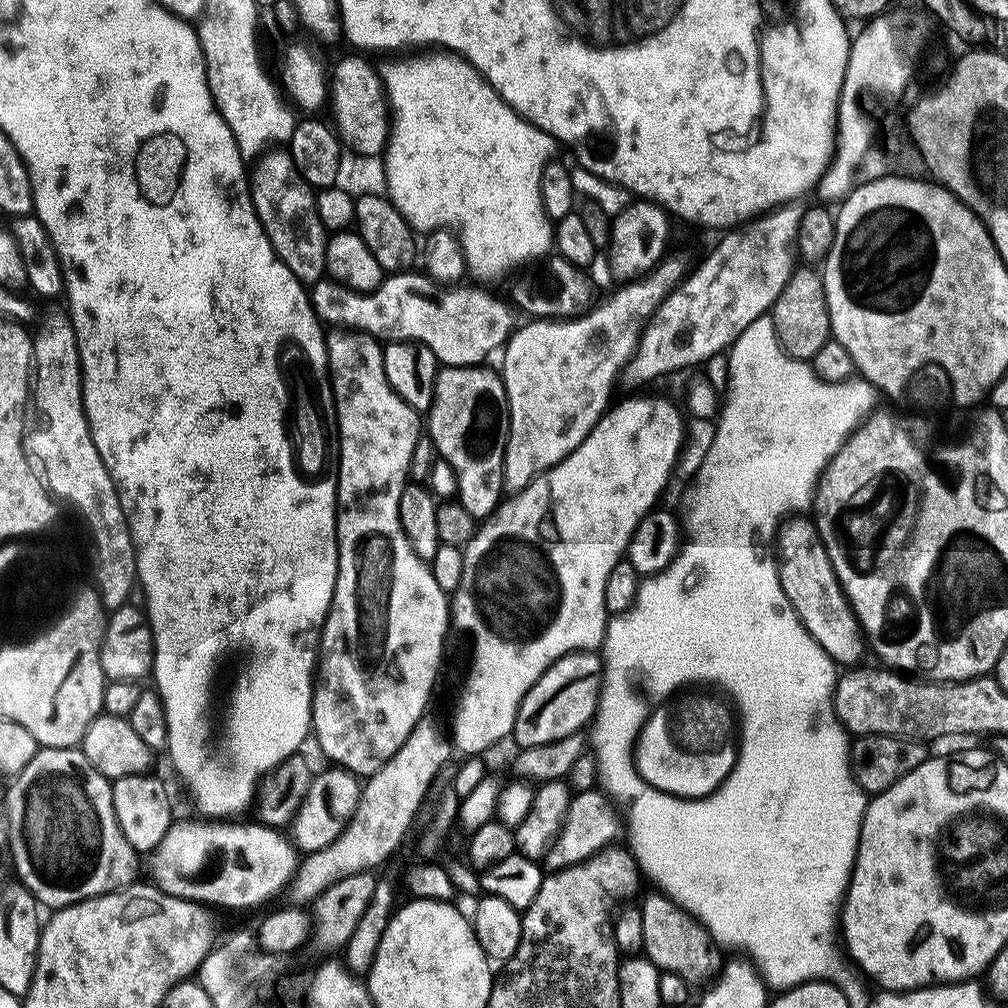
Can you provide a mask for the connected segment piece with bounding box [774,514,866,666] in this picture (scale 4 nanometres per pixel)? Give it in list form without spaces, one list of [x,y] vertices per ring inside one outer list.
[[[804,514],[785,519],[774,541],[774,548],[778,553],[780,585],[790,606],[804,624],[804,629],[820,643],[822,650],[826,650],[828,657],[836,661],[837,665],[859,665],[856,663],[863,658],[864,648],[866,652],[866,637],[860,630],[852,604],[834,574],[830,554],[826,554],[826,546],[820,540],[815,523]]]

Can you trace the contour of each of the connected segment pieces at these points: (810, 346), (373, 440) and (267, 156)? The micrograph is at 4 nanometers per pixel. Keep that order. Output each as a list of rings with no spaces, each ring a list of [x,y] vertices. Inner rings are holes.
[[[799,267],[770,309],[775,332],[784,352],[792,359],[809,361],[831,337],[828,304],[825,301],[823,277],[816,271]]]
[[[336,330],[327,337],[328,374],[332,381],[332,401],[336,404],[336,430],[340,455],[336,470],[336,542],[338,555],[336,557],[336,579],[332,604],[328,608],[328,617],[318,636],[318,675],[314,680],[312,693],[312,727],[315,740],[320,743],[320,751],[333,765],[347,768],[357,778],[367,778],[377,772],[406,742],[410,730],[426,715],[424,708],[432,696],[432,687],[436,684],[438,668],[442,660],[444,636],[450,629],[451,609],[450,600],[434,578],[431,567],[418,556],[410,546],[406,534],[402,530],[402,522],[398,518],[398,498],[402,498],[404,485],[409,483],[409,466],[411,454],[414,453],[415,443],[422,435],[422,420],[399,394],[390,386],[386,378],[384,365],[384,350],[381,341],[366,332],[355,330]]]
[[[270,150],[266,152],[263,156],[259,157],[259,159],[255,161],[254,167],[256,167],[256,169],[254,169],[253,172],[251,169],[250,172],[250,191],[252,194],[252,205],[256,208],[256,213],[262,222],[265,234],[270,238],[272,249],[276,251],[280,261],[282,261],[286,267],[290,269],[291,272],[298,277],[298,279],[300,279],[301,284],[305,286],[311,286],[325,275],[324,259],[326,258],[326,246],[328,245],[329,238],[329,233],[325,229],[322,218],[318,218],[318,210],[316,209],[316,192],[314,191],[311,184],[305,182],[305,180],[302,178],[302,174],[298,174],[298,170],[294,166],[294,158],[292,157],[292,153],[287,150]]]

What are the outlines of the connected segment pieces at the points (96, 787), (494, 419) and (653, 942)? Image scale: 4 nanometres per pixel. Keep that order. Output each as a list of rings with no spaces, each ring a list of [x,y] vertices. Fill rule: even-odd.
[[[79,747],[40,748],[34,754],[34,758],[30,758],[28,765],[9,784],[12,785],[7,785],[6,788],[8,793],[6,814],[10,814],[10,846],[12,847],[14,872],[19,883],[23,884],[43,907],[45,904],[48,910],[68,908],[71,904],[77,904],[79,900],[91,900],[94,896],[104,896],[108,892],[116,892],[119,888],[127,888],[135,881],[132,879],[136,876],[138,853],[135,848],[130,846],[126,834],[122,834],[122,830],[118,826],[118,818],[112,801],[113,781],[103,776],[98,770],[94,770],[94,766],[90,766],[90,762],[85,758],[83,751]]]
[[[484,366],[441,367],[436,374],[432,407],[426,413],[426,432],[431,436],[439,459],[452,467],[456,475],[458,502],[478,522],[492,515],[501,503],[504,486],[504,443],[508,440],[508,395],[503,379]]]
[[[655,895],[646,897],[638,904],[642,918],[643,955],[661,972],[678,974],[689,982],[704,979],[707,981],[717,967],[716,956],[712,953],[714,941],[708,935],[708,929],[668,896]],[[712,967],[714,967],[713,972]]]

